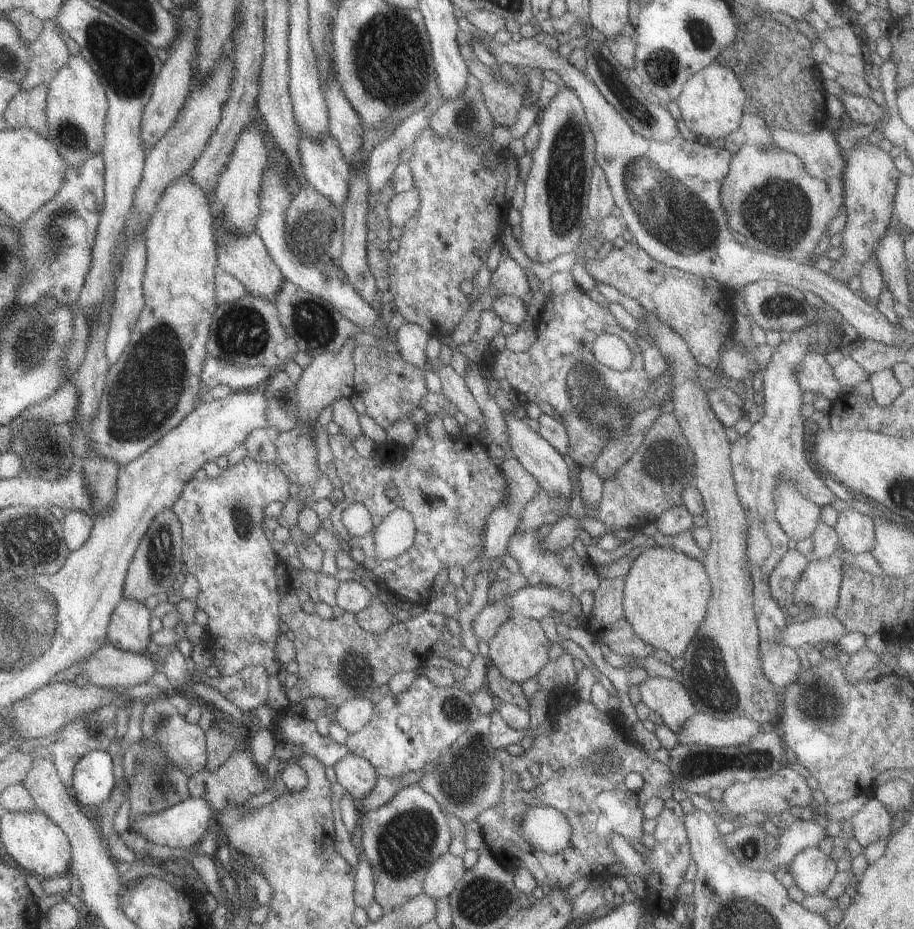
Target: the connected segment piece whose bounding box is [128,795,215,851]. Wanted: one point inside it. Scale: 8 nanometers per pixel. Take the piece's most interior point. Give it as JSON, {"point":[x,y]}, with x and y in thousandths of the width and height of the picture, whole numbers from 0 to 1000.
{"point":[201,888]}

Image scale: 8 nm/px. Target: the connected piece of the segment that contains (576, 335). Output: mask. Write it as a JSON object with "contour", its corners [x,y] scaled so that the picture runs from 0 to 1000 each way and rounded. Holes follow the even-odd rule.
{"contour":[[[631,309],[616,316],[602,314],[598,318],[598,325],[591,342],[585,348],[588,354],[588,366],[575,377],[575,379],[559,379],[556,375],[543,377],[540,390],[538,390],[538,405],[542,409],[556,416],[561,423],[569,422],[575,426],[578,433],[598,434],[606,439],[606,442],[615,452],[617,462],[620,464],[623,482],[620,489],[635,503],[649,503],[652,499],[659,482],[662,480],[666,467],[662,466],[661,459],[667,459],[672,450],[678,448],[681,439],[687,441],[688,436],[695,431],[707,427],[706,421],[713,413],[710,406],[707,406],[704,396],[704,384],[697,370],[696,361],[681,354],[675,344],[670,340],[663,330],[656,329],[647,323],[643,316],[636,314]],[[660,358],[666,358],[685,368],[687,376],[691,379],[693,390],[685,399],[672,399],[656,393],[647,379],[650,366]]]}

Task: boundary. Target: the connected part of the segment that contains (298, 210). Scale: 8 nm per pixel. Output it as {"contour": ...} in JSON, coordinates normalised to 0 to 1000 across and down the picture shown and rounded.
{"contour":[[[330,194],[326,209],[321,211],[312,231],[312,258],[317,270],[329,280],[330,283],[342,285],[356,283],[363,287],[372,285],[371,277],[375,271],[375,229],[373,224],[365,221],[359,213],[347,207],[335,194]]]}

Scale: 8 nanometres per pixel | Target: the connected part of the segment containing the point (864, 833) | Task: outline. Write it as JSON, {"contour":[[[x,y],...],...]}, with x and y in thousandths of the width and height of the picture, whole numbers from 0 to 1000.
{"contour":[[[956,858],[939,872],[929,885],[932,887],[933,901],[945,913],[962,903],[972,903],[977,898],[977,875]]]}

